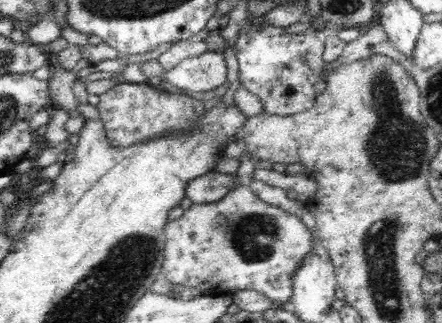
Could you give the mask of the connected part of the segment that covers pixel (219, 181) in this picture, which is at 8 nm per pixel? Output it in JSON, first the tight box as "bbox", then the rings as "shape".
{"bbox":[186,172,239,204],"shape":[[[208,172],[186,185],[186,197],[194,204],[210,204],[228,196],[239,183],[239,176],[228,173]]]}

